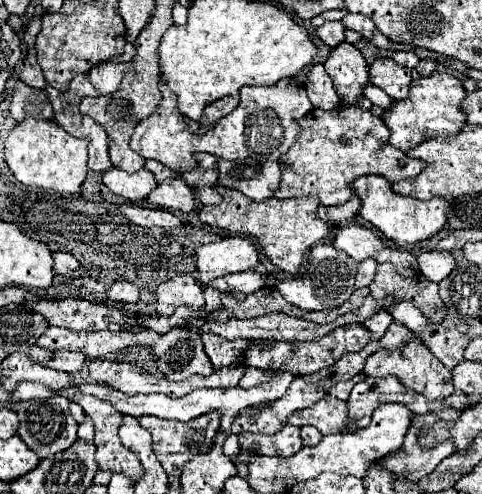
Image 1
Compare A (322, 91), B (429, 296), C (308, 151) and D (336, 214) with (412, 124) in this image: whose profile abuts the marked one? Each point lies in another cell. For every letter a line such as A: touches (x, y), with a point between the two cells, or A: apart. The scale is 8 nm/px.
A: apart
B: apart
C: touches (388, 137)
D: apart

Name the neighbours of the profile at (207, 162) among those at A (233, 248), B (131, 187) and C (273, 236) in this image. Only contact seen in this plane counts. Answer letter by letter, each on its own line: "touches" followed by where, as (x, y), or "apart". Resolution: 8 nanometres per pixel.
A: apart
B: apart
C: touches (220, 197)

